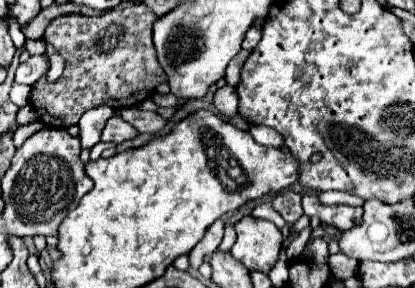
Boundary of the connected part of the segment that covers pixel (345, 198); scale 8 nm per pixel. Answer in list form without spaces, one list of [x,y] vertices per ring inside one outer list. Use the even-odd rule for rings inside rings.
[[[325,191],[318,192],[317,196],[320,202],[325,205],[347,204],[351,206],[363,206],[363,200],[359,196],[353,196],[353,194],[347,194],[347,192]]]

